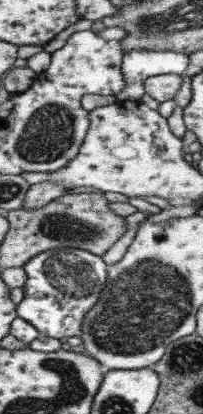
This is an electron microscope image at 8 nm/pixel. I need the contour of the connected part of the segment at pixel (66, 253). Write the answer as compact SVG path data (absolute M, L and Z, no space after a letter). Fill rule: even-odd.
M73 247L52 248L30 258L22 267L27 280L24 298L16 308L18 317L51 338L80 336L85 313L96 304L106 285L108 266L103 259Z

